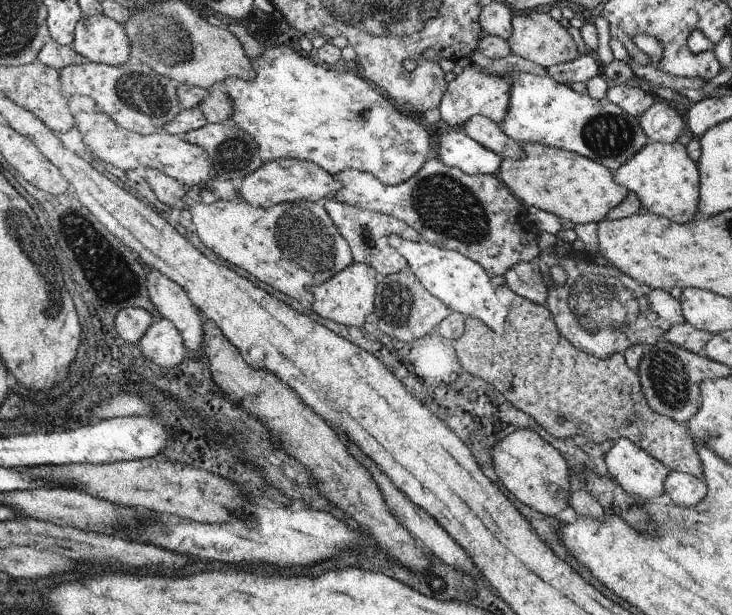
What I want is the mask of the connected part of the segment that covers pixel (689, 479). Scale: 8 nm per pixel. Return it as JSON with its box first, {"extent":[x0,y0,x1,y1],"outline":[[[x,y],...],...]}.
{"extent":[664,471,708,507],"outline":[[[671,471],[664,481],[664,486],[672,503],[681,507],[697,505],[708,492],[707,484],[702,478],[678,471]]]}

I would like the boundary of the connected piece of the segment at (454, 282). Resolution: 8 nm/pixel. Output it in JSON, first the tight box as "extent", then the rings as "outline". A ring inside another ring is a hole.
{"extent":[389,233,509,334],"outline":[[[395,233],[389,236],[389,243],[407,260],[408,266],[414,271],[422,286],[452,312],[458,311],[466,317],[479,318],[496,334],[503,333],[504,320],[508,316],[509,308],[496,296],[490,276],[480,263],[464,256],[461,252],[443,249],[424,240],[419,242],[406,240]]]}

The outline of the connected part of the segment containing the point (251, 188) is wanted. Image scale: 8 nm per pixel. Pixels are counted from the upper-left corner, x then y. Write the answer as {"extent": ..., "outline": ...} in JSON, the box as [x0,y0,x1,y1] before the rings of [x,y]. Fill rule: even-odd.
{"extent":[238,159,342,208],"outline":[[[278,159],[263,162],[260,168],[251,172],[244,178],[238,191],[239,199],[260,208],[270,208],[280,203],[294,201],[314,201],[322,198],[330,198],[339,191],[342,186],[327,170],[319,164],[300,159]]]}

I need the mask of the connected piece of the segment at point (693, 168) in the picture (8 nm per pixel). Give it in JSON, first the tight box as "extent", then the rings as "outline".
{"extent":[613,142,699,223],"outline":[[[648,142],[626,164],[618,167],[613,173],[616,184],[634,192],[646,210],[658,216],[668,217],[675,223],[688,223],[699,211],[699,170],[697,163],[690,159],[686,147],[675,143]]]}

